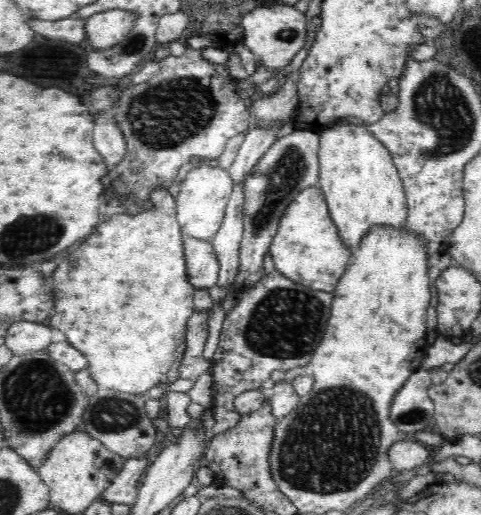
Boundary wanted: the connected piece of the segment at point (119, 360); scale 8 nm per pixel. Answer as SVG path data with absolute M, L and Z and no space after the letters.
M158 189L152 191L148 202L151 203L151 207L137 213L137 215L126 214L122 209L119 213L111 215L107 221L100 219L97 225L93 226L93 231L88 233L79 245L71 247L69 251L63 251L63 261L56 263L56 269L50 276L53 283L53 297L55 297L54 313L50 315L50 325L52 325L54 332L63 338L67 337L66 340L83 353L83 357L89 363L87 369L89 369L90 376L99 387L139 395L145 394L151 387L169 385L180 378L179 367L186 350L185 327L187 327L187 319L193 311L193 291L195 291L187 279L182 244L183 233L176 218L176 201L165 189Z

